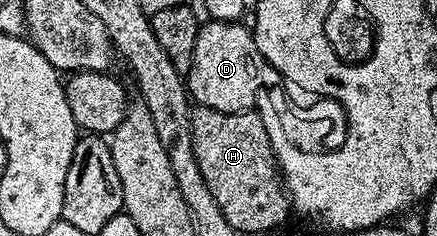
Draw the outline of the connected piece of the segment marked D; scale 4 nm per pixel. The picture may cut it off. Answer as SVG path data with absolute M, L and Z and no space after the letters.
M208 19L197 34L197 46L193 46L193 62L185 73L185 83L190 99L196 105L221 110L222 112L249 112L256 107L261 91L259 85L259 64L264 63L263 56L257 50L254 31L246 28L243 22L221 22Z

